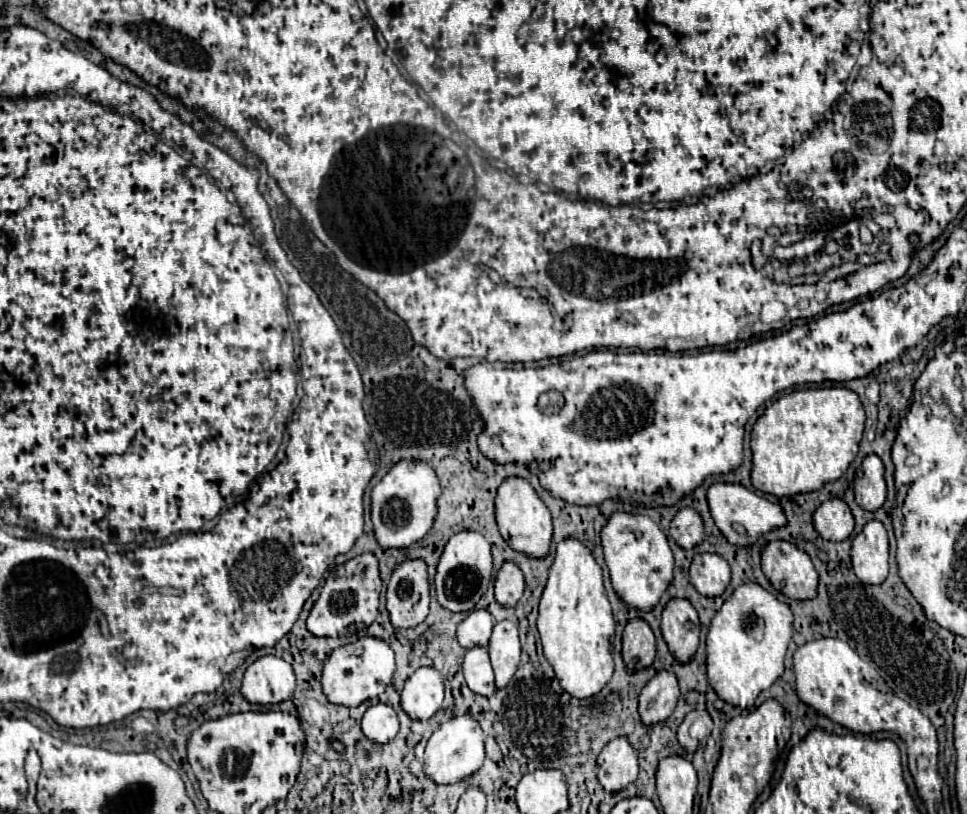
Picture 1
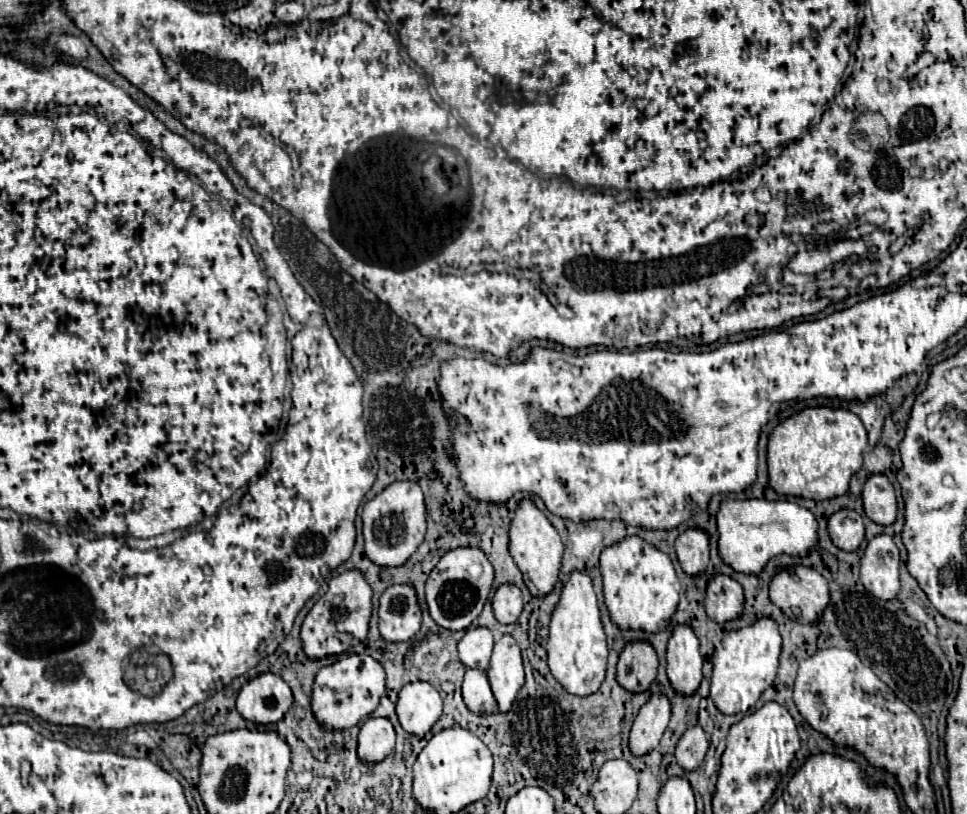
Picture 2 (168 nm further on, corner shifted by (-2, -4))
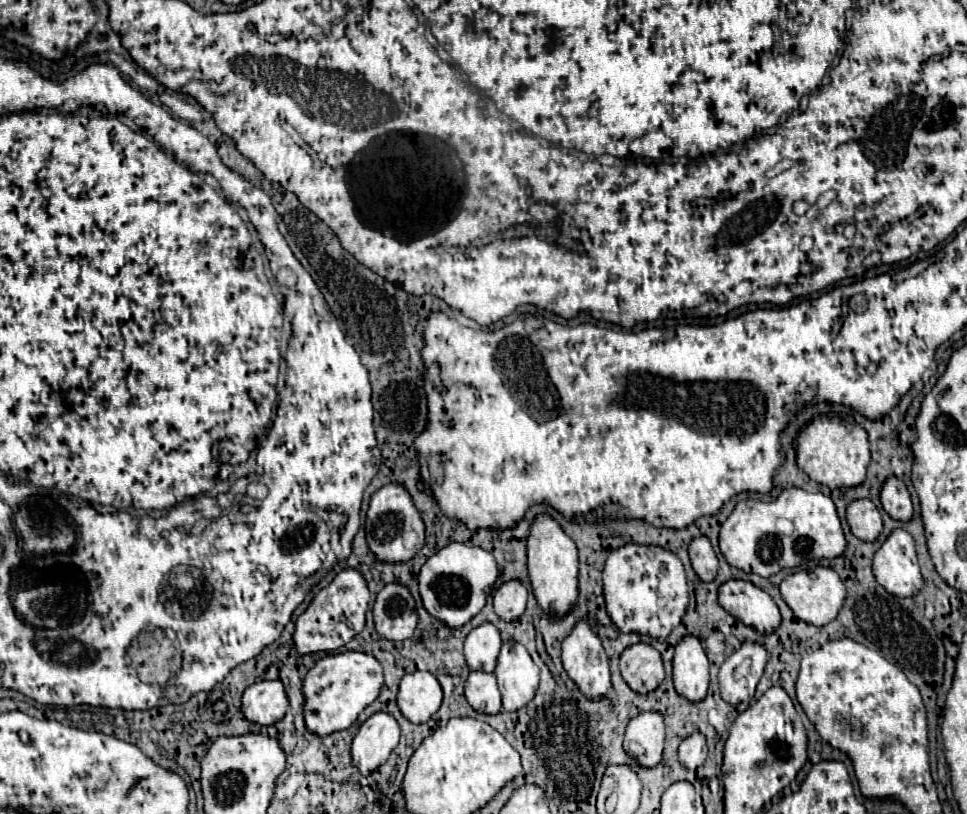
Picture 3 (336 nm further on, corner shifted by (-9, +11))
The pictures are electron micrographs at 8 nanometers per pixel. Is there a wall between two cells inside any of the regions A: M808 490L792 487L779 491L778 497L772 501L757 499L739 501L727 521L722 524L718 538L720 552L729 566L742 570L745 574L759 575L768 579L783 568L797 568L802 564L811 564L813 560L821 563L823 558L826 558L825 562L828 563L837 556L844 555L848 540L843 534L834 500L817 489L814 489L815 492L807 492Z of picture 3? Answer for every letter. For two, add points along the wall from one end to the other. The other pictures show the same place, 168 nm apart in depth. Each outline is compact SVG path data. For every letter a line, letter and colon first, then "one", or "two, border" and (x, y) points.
A: one

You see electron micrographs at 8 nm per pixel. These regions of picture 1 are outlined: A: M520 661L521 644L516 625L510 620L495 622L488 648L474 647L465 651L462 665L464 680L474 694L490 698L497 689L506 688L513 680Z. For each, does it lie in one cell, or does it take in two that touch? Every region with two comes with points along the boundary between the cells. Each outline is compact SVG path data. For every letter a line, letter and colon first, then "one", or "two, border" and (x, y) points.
A: two, border (487, 648), (489, 662), (494, 673), (494, 685), (497, 688)

